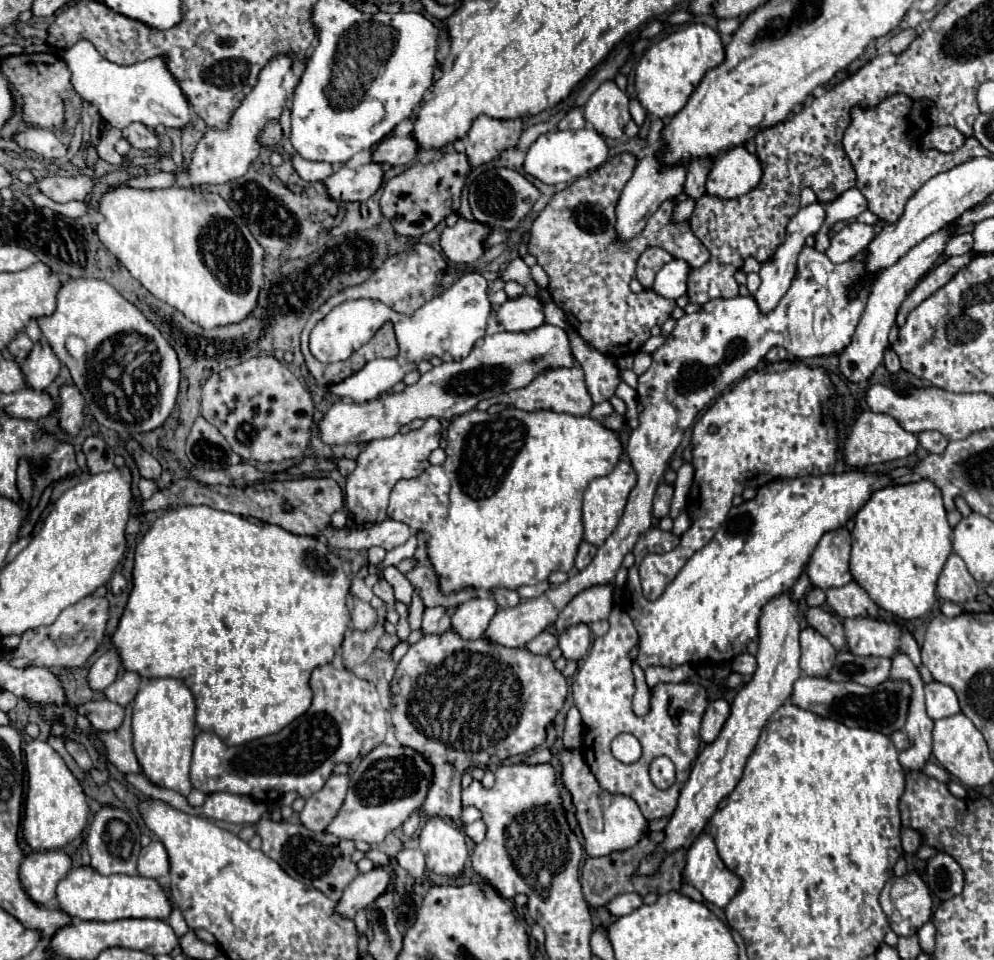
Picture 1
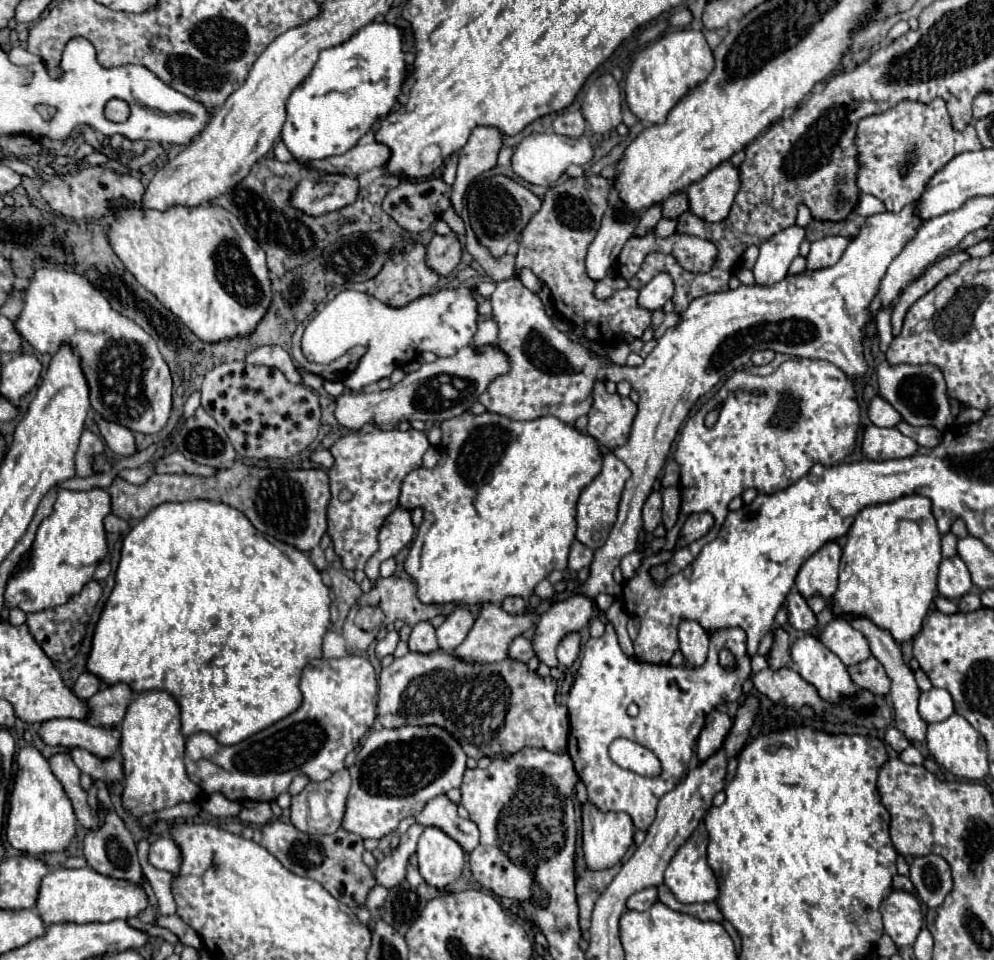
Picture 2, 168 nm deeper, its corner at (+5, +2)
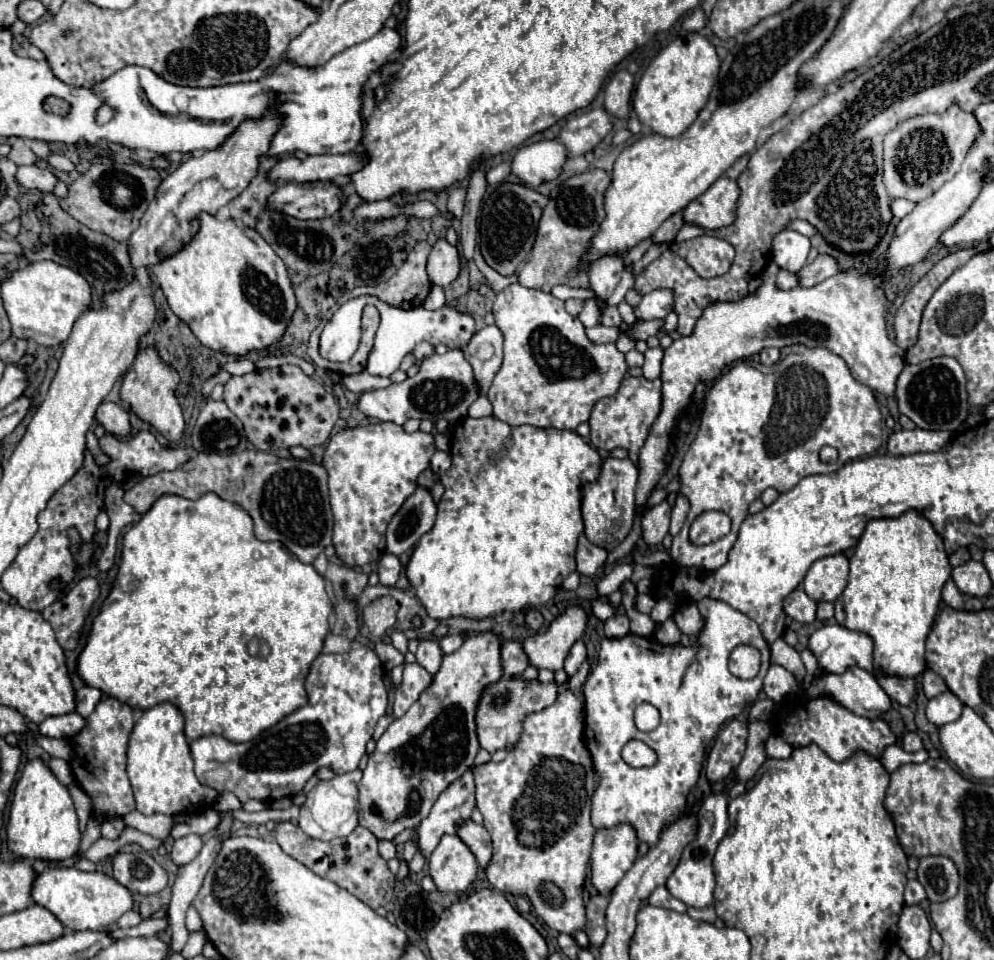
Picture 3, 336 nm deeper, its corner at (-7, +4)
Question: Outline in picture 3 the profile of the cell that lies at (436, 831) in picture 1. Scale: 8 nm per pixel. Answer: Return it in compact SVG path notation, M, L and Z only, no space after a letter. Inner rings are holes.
M445 834L429 856L429 872L439 892L465 892L477 878L477 860L459 836Z

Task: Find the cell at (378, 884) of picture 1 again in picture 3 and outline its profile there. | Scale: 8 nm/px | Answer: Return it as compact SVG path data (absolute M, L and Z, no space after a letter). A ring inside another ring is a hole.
M467 768L461 778L449 784L437 798L431 814L417 826L419 852L429 856L439 844L443 834L457 834L475 808L475 782L473 772Z

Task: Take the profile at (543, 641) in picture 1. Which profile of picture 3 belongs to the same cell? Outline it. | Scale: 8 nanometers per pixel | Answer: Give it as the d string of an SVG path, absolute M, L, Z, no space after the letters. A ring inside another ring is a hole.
M507 640L501 644L501 666L503 666L503 678L513 678L513 676L523 674L529 662L519 642Z

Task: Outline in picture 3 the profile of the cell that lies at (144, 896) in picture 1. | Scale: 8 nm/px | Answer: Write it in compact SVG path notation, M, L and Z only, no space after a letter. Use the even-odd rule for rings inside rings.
M53 866L35 876L31 886L31 898L35 904L51 910L67 930L103 930L115 924L127 910L133 908L133 898L125 886L103 872L81 872L77 868Z

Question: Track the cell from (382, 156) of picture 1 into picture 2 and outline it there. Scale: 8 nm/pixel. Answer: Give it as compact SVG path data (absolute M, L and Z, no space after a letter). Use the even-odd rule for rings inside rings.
M373 142L373 144L353 146L349 152L341 154L341 156L331 156L325 160L313 160L309 164L313 164L315 170L359 176L359 174L375 168L375 166L385 166L389 162L389 158L391 158L391 150L381 142Z

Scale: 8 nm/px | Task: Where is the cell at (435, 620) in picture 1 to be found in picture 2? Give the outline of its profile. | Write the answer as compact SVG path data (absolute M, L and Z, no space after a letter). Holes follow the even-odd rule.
M417 622L409 636L409 650L415 652L433 652L437 650L437 636L431 622Z

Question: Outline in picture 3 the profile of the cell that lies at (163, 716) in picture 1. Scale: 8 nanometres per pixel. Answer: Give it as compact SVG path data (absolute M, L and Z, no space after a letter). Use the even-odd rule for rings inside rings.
M171 702L145 710L135 724L127 748L127 776L141 814L175 816L185 814L187 810L189 814L195 814L211 808L217 798L213 788L201 786L195 778L189 744L183 734L183 714Z

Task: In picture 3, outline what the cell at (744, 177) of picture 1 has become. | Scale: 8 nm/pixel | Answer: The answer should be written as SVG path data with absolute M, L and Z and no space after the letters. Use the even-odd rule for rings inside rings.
M721 176L711 188L695 198L685 210L683 220L707 230L719 230L733 222L737 208L737 182Z

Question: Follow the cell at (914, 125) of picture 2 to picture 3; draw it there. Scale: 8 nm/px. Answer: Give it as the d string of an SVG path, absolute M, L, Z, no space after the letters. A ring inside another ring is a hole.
M951 106L945 114L923 114L909 118L883 140L883 184L891 198L907 198L921 202L953 178L961 162L977 138L977 120L973 114Z

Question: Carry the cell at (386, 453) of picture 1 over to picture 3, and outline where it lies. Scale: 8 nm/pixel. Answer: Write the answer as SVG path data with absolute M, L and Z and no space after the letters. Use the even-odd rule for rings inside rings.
M379 422L369 426L345 428L339 434L331 436L325 454L323 468L329 474L329 494L331 494L331 510L333 510L333 546L341 562L347 566L363 566L375 564L385 552L385 530L393 514L401 508L401 504L413 494L417 488L417 476L429 468L429 460L435 454L433 436L421 430L407 434L401 426L393 422Z

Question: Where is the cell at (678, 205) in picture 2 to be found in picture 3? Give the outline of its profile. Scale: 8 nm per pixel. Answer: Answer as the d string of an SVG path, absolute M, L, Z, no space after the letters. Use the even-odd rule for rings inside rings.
M673 214L669 220L665 220L661 224L661 228L653 234L653 244L671 244L679 232L679 228L683 226L683 216L681 214Z

